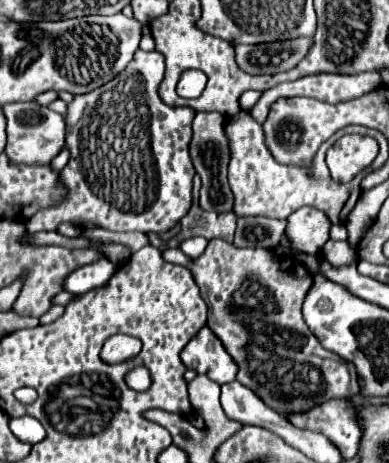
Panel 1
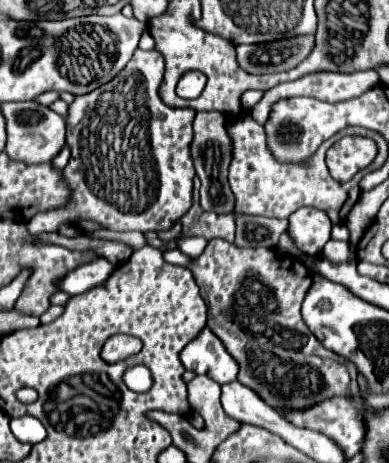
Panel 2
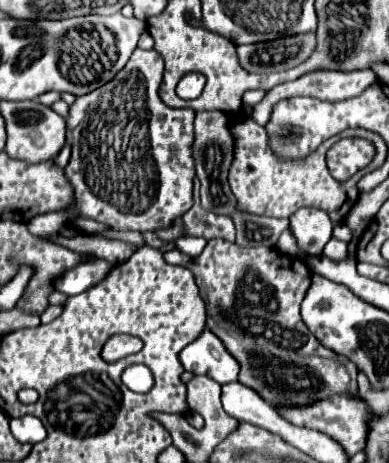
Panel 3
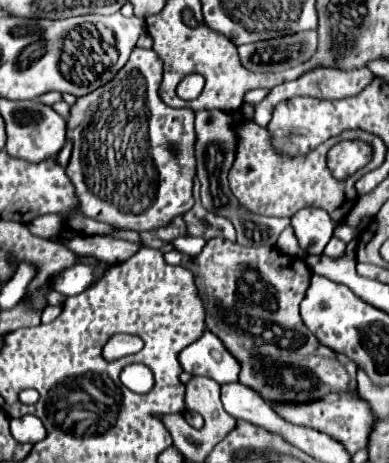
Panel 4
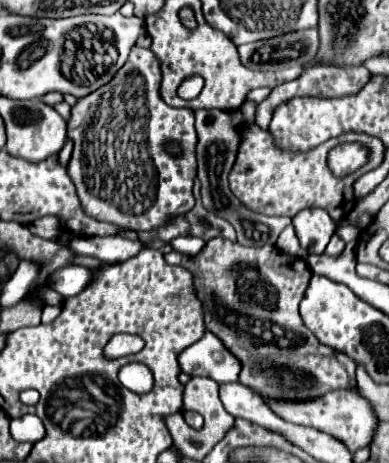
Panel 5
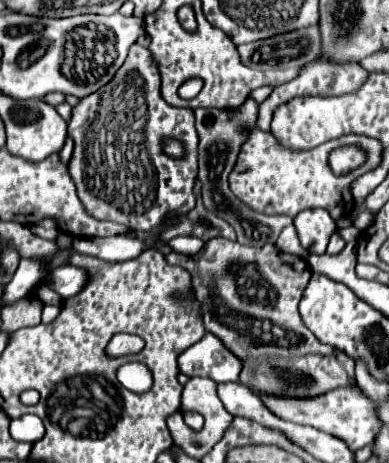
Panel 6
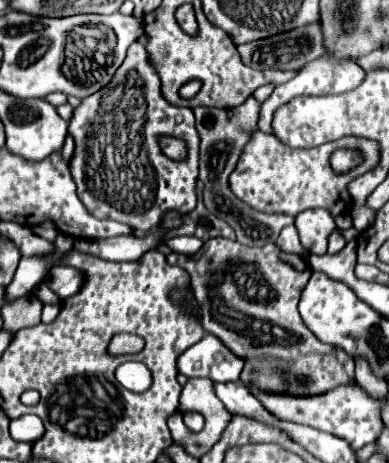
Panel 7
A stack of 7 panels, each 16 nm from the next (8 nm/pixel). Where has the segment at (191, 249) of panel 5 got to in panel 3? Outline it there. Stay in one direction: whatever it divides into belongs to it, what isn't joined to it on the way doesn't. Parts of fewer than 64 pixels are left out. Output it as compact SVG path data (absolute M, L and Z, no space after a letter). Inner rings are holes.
M180 236L176 238L176 248L184 254L188 254L190 258L196 258L202 254L206 246L206 240L204 238L192 238L192 236Z

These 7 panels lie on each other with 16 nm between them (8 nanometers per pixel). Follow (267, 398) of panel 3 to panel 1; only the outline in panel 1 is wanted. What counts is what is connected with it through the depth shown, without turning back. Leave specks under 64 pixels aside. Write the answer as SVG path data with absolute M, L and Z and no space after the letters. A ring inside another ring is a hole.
M210 240L208 250L196 260L188 260L188 256L182 254L182 250L178 248L168 248L162 252L162 256L164 260L172 264L182 264L192 272L200 288L200 296L208 304L208 326L238 364L236 380L250 388L256 396L260 396L266 406L282 416L288 416L310 412L322 402L334 398L352 398L359 393L360 386L354 364L338 358L332 352L326 352L302 318L302 302L308 294L308 288L312 286L312 274L294 254L274 260L272 252L264 248L234 248L230 242Z

